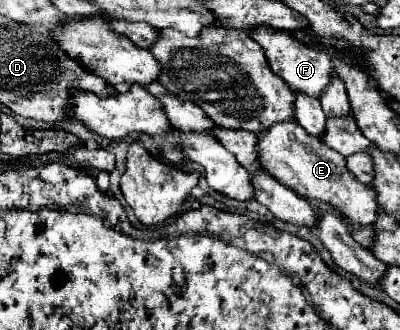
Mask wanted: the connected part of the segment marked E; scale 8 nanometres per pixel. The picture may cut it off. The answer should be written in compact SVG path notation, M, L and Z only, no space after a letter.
M280 122L272 130L264 130L258 134L258 150L262 166L284 186L294 190L298 196L306 200L320 200L330 204L348 224L372 226L378 214L376 190L366 186L354 178L354 174L346 168L346 158L328 148L298 126L298 122Z

